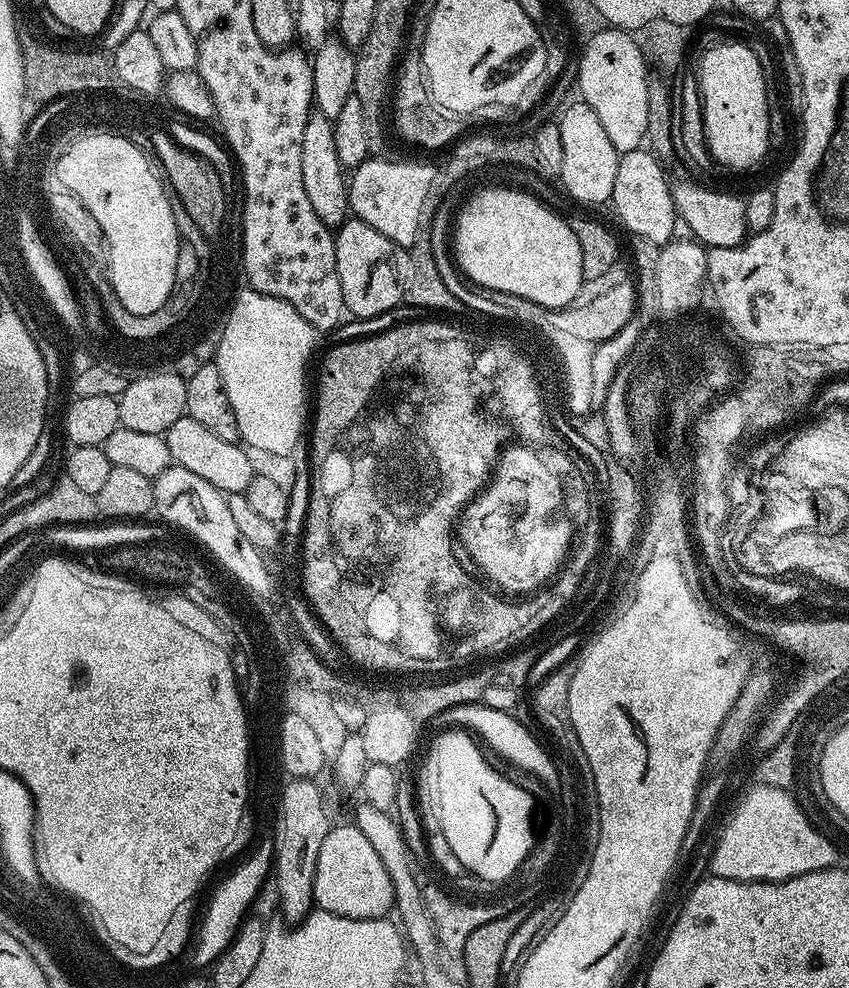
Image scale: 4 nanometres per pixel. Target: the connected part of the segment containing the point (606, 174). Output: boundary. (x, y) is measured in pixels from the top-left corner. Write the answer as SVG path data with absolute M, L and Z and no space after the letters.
M583 102L572 104L558 117L560 133L562 134L562 170L559 179L564 180L564 188L580 204L600 204L611 201L614 190L614 174L618 174L618 162L621 153L610 142L606 130L602 130L602 122L598 122L598 114L590 110L590 106Z

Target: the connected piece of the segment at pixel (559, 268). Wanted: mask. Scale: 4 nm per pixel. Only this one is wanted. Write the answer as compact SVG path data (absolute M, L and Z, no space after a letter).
M484 188L461 210L456 220L456 232L454 228L454 260L460 272L473 280L468 279L473 285L492 292L518 295L540 303L546 309L569 307L585 281L582 250L568 220L555 216L542 201L516 188Z

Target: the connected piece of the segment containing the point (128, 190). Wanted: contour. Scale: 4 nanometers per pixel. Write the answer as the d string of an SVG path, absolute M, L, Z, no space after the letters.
M97 137L83 140L58 166L66 184L82 197L82 206L97 219L107 247L114 294L136 315L154 314L172 296L175 263L182 245L172 213L173 201L157 169L144 165L144 155L133 142Z

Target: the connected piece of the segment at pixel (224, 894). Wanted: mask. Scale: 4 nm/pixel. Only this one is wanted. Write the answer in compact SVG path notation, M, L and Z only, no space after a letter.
M270 838L262 840L248 860L219 884L210 900L206 916L200 928L200 941L197 942L194 950L194 962L196 965L205 966L205 968L209 967L228 948L229 943L236 934L236 930L247 915L246 910L257 896L267 874L269 877L274 859L275 841Z

